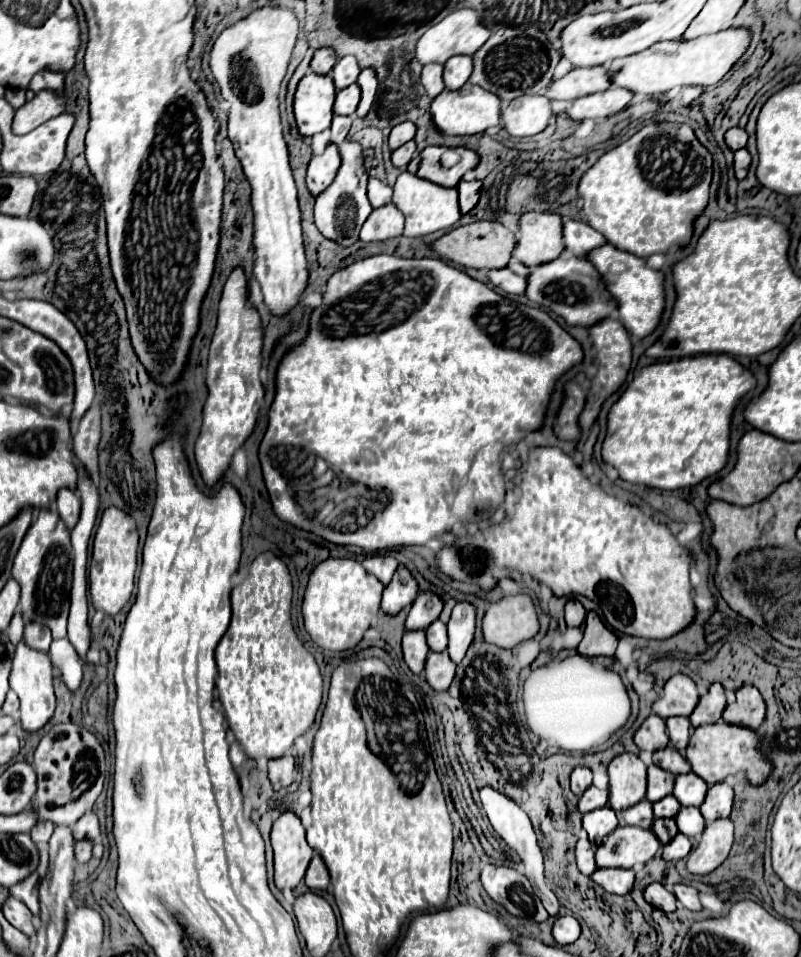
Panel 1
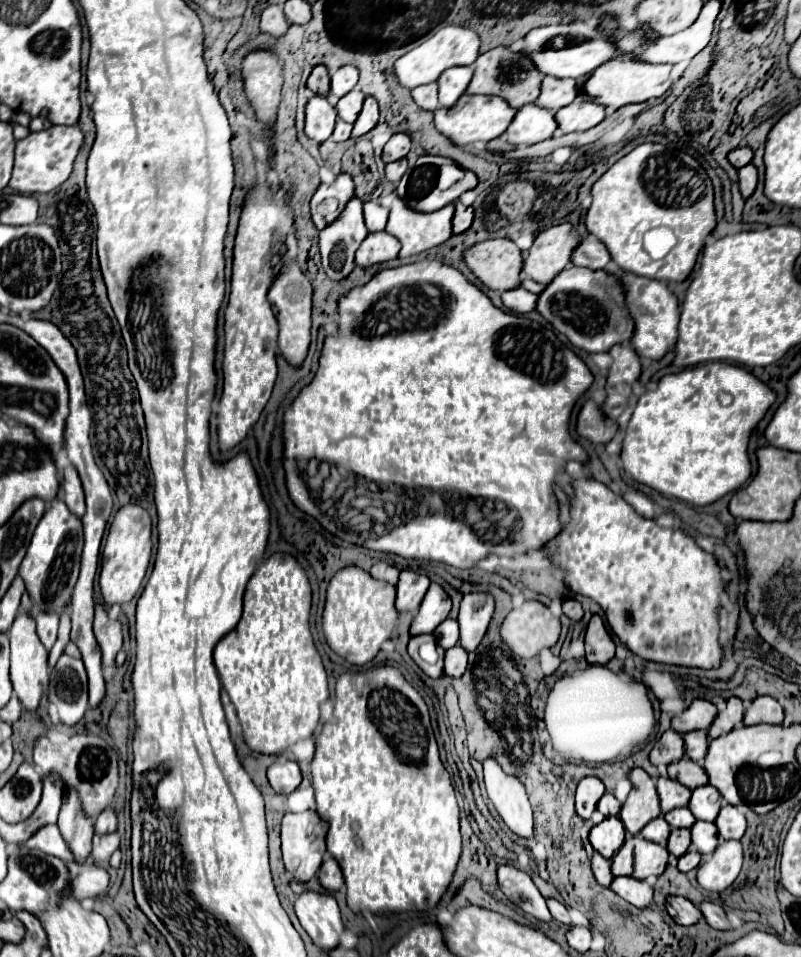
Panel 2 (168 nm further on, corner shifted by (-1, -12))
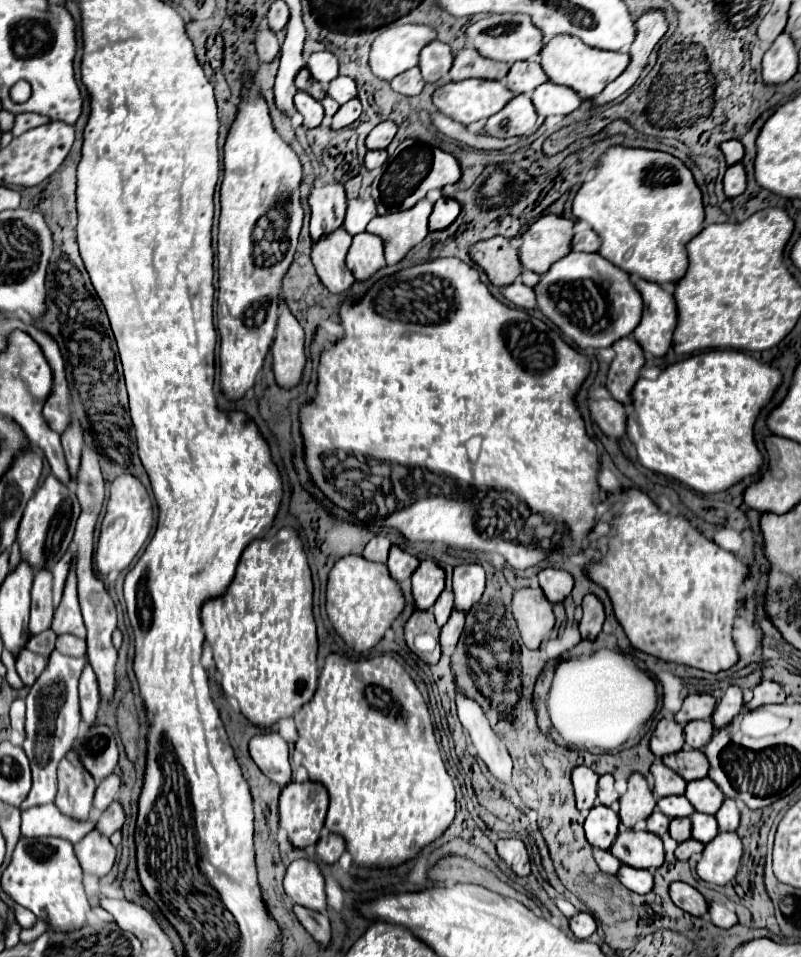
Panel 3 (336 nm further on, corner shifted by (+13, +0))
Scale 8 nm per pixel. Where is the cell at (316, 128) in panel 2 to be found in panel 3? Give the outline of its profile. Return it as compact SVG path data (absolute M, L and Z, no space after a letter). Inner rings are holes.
M298 91L294 95L294 105L298 109L298 113L304 117L304 127L312 129L312 127L318 127L324 119L324 109L320 105L320 101L316 101L314 97L310 97L308 93L302 93Z

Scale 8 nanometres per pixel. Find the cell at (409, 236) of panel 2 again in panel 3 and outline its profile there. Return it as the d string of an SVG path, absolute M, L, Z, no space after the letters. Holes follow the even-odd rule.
M422 199L412 209L378 215L374 217L366 231L374 233L384 243L384 255L388 265L400 263L406 253L418 245L428 235L428 217L432 213L432 203Z

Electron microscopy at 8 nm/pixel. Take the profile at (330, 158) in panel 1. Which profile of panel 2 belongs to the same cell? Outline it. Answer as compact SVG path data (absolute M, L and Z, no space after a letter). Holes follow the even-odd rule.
M340 173L332 185L322 183L310 201L314 225L318 229L330 225L342 213L344 205L352 195L354 195L354 183L352 177L348 177L346 173Z

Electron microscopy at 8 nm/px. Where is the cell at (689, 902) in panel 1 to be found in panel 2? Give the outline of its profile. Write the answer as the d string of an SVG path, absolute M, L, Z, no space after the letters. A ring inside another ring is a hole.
M704 901L698 905L700 911L702 911L702 917L706 919L706 923L714 929L730 929L728 925L728 919L724 915L724 909L718 905L718 903L712 903L712 901Z

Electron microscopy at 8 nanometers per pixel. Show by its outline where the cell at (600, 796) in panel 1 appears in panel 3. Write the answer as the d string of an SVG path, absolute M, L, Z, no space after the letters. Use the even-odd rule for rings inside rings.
M602 775L598 781L598 799L602 805L612 805L620 799L618 791L614 789L614 777L612 775Z

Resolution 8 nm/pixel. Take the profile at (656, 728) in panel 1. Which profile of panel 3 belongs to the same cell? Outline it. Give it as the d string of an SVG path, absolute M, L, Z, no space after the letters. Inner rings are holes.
M662 719L650 739L650 749L656 757L670 755L684 747L684 727L676 721Z

